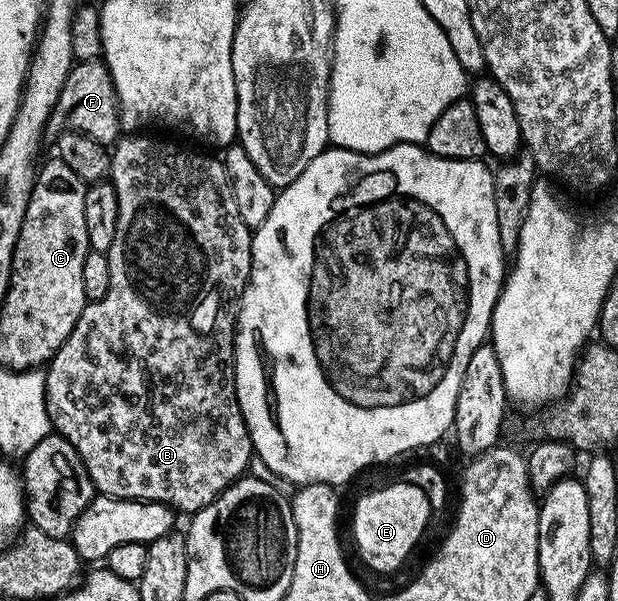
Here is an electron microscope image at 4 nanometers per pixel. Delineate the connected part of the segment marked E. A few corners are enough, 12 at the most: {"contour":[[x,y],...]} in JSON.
{"contour":[[400,481],[353,507],[353,539],[373,571],[397,571],[431,508]]}

